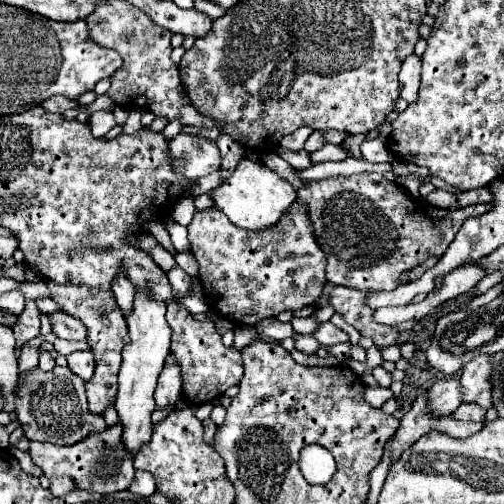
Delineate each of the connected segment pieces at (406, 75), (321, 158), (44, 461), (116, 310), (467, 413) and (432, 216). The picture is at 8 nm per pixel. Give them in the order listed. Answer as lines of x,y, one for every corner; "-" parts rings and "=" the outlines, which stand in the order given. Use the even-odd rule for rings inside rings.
408,55
402,61
402,69
400,69
400,97
406,99
408,103
412,103
418,95
418,87
420,87
420,71
422,71
422,61
418,55
=
326,143
322,149
310,153
312,165
324,163
324,161
342,161
342,159
346,159
346,153
344,153
344,149
340,145
328,145
=
114,425
98,435
90,435
74,447
54,447
50,443
30,443
32,461
44,471
54,495
66,495
72,489
86,489
94,493
114,493
130,487
134,479
134,465
130,455
122,451
122,425
=
44,279
50,297
56,301
62,313
80,319
86,325
88,331
88,345
90,351
96,359
96,371
90,381
86,381
86,395
88,395
88,409
92,415
104,415
104,411
116,403
116,393
118,393
118,369
120,369
120,353
124,345
130,343
128,337
128,325
126,319
112,295
112,291
92,291
90,287
74,285
74,283
64,283
56,285
52,279
=
462,403
458,407
458,411
454,413
454,419
458,419
458,421
484,421
484,415
486,415
486,411
482,411
482,407
=
358,173
350,177
328,177
322,181
306,181
298,189
298,201
306,207
314,237
328,259
326,279
332,285
346,285
358,291
392,291
398,287
400,273
422,265
432,255
442,255
470,213
482,213
484,205
466,209
438,209
412,199
396,183
386,181
380,173

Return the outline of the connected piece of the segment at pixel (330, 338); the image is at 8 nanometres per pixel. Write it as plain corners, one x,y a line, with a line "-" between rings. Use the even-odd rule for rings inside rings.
330,321
321,323
320,327
314,333
314,337
320,341
320,343
342,343
342,341
348,341
348,335
338,329
336,325
332,325

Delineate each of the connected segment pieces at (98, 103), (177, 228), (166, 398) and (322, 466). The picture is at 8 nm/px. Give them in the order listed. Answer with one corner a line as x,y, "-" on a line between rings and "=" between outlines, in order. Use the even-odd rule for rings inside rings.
106,94
100,95
96,100
87,106
87,108
81,106
79,111
87,110
90,115
99,110
111,110
113,111
117,107
116,103
112,101
=
174,219
164,221
164,227
166,227
166,231
170,233
170,239
172,239
172,243
174,243
174,249
176,249
176,251
188,251
188,249
190,249
186,227
182,227
180,223
176,223
=
172,355
166,357
162,375
158,379
158,387
154,393
156,399
156,407
164,409
168,405
176,405
176,401
182,397
182,379
178,373
178,365
174,363
=
306,445
300,453
300,471
308,483
328,483
334,475
336,463
324,447
318,445

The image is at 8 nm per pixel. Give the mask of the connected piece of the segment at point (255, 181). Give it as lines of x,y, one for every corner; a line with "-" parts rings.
242,159
222,185
218,185
212,191
216,207
234,223
236,227
250,229
250,231
260,231
276,225
280,217
290,209
290,205
296,201
296,189
282,177
278,177
274,171
270,171
262,163
254,163
250,159

